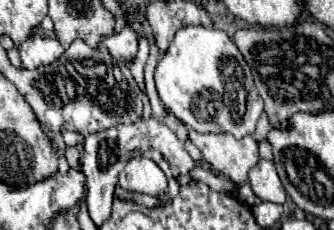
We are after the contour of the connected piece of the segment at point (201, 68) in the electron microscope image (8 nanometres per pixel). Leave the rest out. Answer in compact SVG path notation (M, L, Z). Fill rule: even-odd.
M184 26L162 54L154 70L162 106L196 132L228 132L244 138L256 130L264 102L252 80L250 66L226 32L206 26Z

